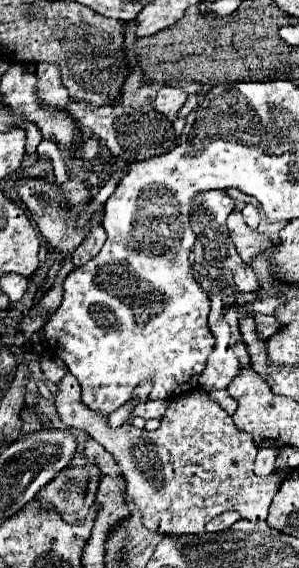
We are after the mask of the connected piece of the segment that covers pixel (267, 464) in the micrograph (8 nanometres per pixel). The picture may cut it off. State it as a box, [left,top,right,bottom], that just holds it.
[255,447,279,477]

